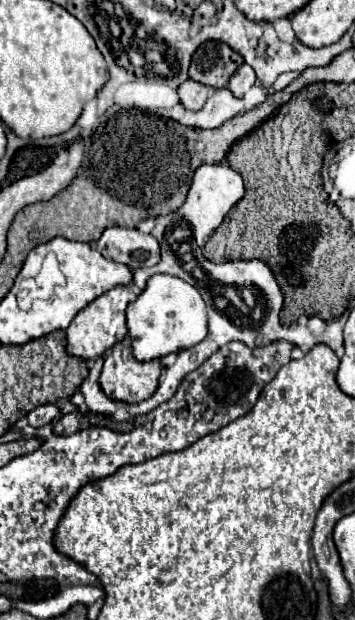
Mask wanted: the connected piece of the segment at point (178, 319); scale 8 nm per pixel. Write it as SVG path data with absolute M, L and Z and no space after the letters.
M156 274L148 280L142 294L128 304L126 322L134 358L140 362L148 362L154 358L162 358L170 352L192 348L202 342L208 332L206 304L200 292L192 284L168 274Z

